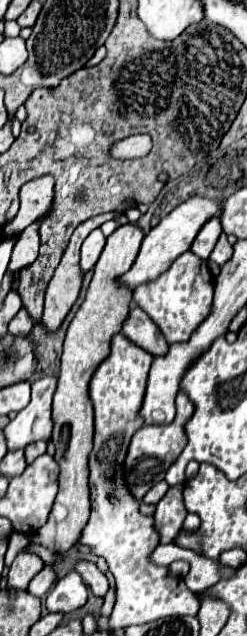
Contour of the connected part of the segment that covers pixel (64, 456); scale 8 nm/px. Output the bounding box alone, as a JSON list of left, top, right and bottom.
[32,223,144,553]

